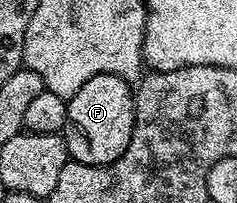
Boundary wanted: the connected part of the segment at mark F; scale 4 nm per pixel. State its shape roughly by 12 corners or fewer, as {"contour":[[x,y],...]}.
{"contour":[[93,77],[67,100],[67,154],[103,167],[133,137],[132,84]]}

